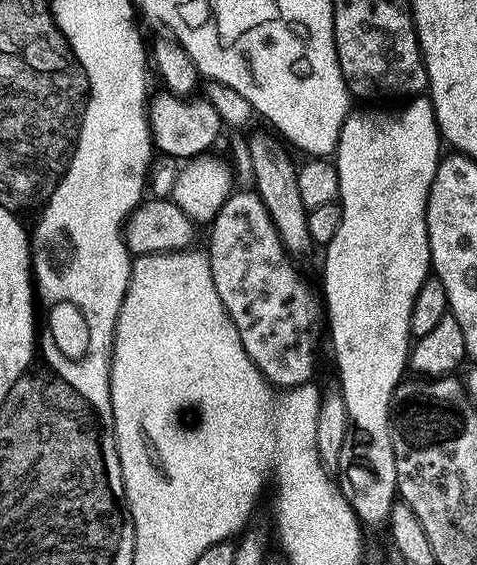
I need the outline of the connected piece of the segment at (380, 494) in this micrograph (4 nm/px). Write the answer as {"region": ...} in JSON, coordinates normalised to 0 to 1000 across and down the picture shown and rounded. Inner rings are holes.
{"region":[[[866,173],[855,179],[851,191],[834,198],[748,198],[723,207],[715,235],[706,246],[702,288],[711,308],[711,336],[715,338],[711,359],[719,372],[719,393],[711,393],[711,407],[702,421],[679,441],[681,446],[681,524],[677,517],[677,545],[686,554],[686,595],[698,600],[698,623],[706,628],[706,658],[715,664],[711,692],[719,712],[727,719],[732,735],[732,773],[719,782],[719,804],[711,804],[706,835],[711,837],[711,862],[727,881],[727,888],[740,897],[740,908],[759,929],[805,929],[816,919],[816,906],[828,890],[832,867],[832,834],[828,832],[828,804],[824,802],[824,745],[820,742],[820,717],[824,696],[832,692],[853,658],[857,642],[857,618],[862,614],[862,549],[870,542],[870,527],[887,506],[887,499],[904,487],[899,464],[899,423],[895,421],[895,393],[891,373],[899,356],[899,338],[908,327],[908,317],[916,306],[916,294],[927,281],[925,255],[929,242],[916,223],[916,204],[908,200],[908,181],[897,173]]]}

